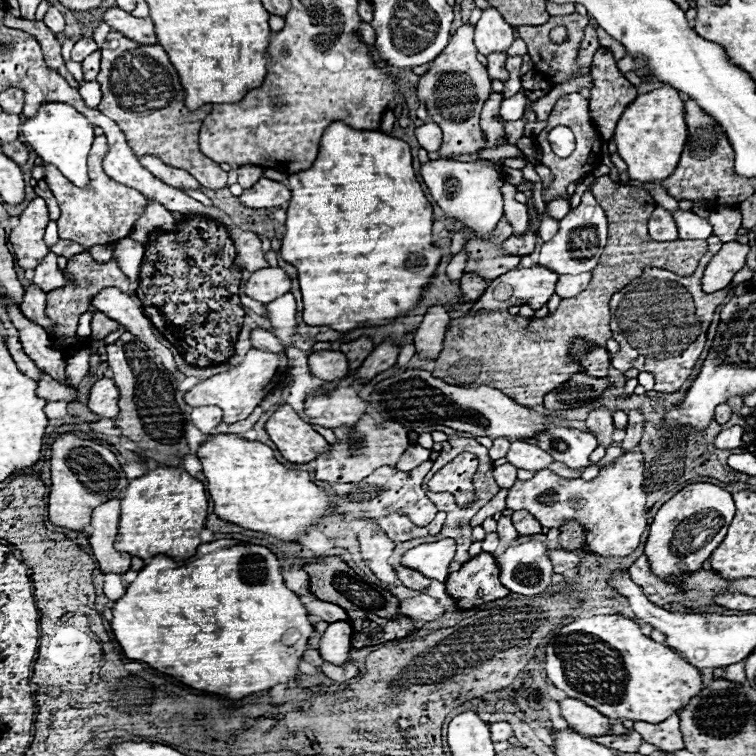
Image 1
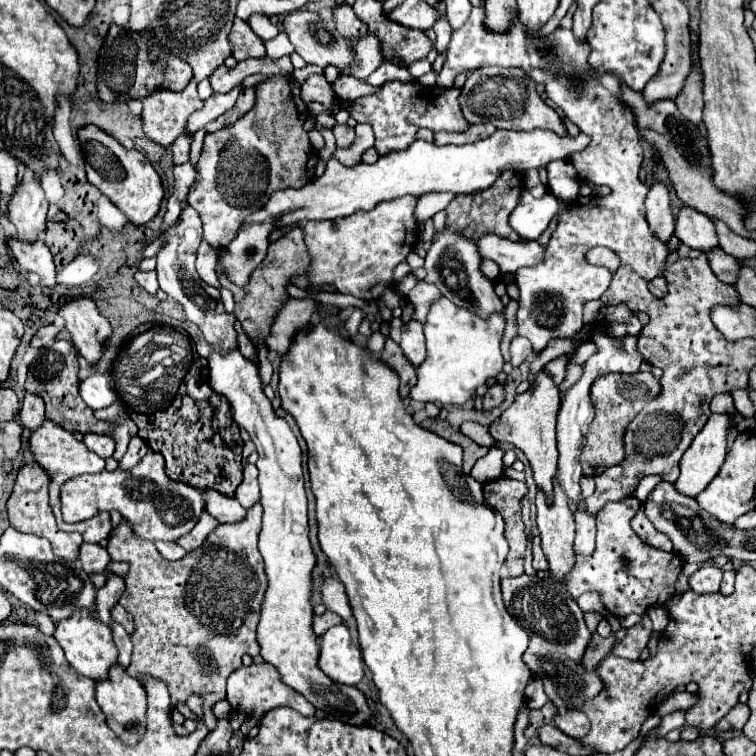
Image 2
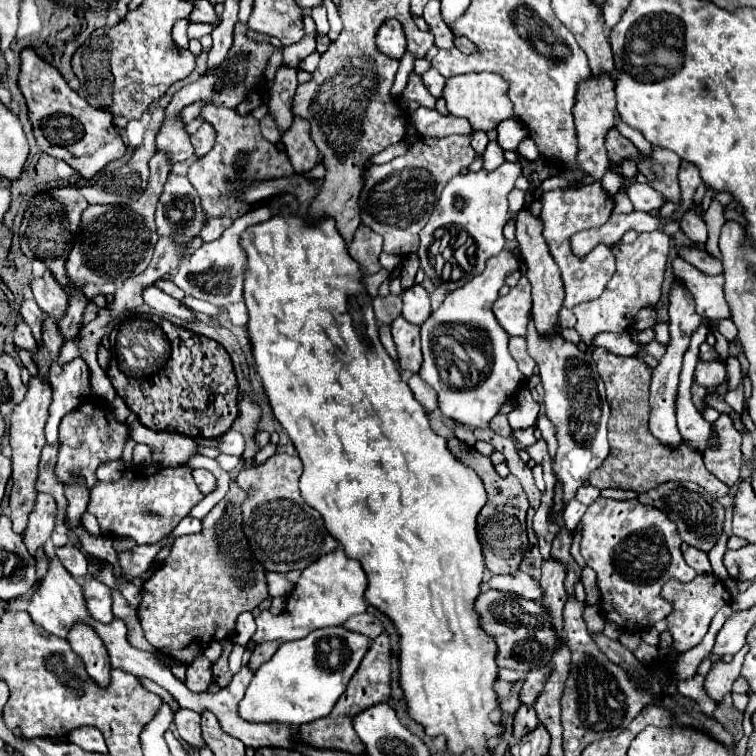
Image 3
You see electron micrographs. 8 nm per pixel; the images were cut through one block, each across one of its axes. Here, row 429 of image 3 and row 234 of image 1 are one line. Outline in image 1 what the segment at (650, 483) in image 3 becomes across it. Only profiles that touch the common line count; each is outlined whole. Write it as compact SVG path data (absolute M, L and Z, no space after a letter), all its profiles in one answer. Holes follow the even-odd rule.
M600 176L592 184L590 192L594 194L594 198L598 200L598 204L604 208L604 212L608 216L608 244L600 256L598 268L594 268L594 272L592 272L590 286L574 298L568 298L568 300L564 298L560 302L560 306L556 308L556 312L552 312L544 318L522 318L522 316L512 316L506 310L502 310L502 312L482 312L482 314L450 320L450 330L446 334L444 348L442 348L440 356L436 358L436 368L432 372L436 378L442 378L444 382L456 384L456 386L486 384L486 386L502 390L506 396L510 396L512 400L516 400L522 406L540 406L548 392L552 392L554 388L558 388L560 384L570 380L574 374L582 372L582 366L570 358L568 348L570 348L570 344L574 344L574 340L582 338L582 340L590 342L590 346L606 346L606 342L612 338L612 330L608 326L608 322L610 322L608 302L610 302L612 294L616 294L618 290L628 286L634 278L638 278L646 266L670 270L678 276L694 274L700 258L708 252L706 240L672 240L672 242L652 240L648 236L646 222L648 222L648 206L652 206L654 198L648 190L638 188L638 186L620 186L620 184L612 182L610 176Z

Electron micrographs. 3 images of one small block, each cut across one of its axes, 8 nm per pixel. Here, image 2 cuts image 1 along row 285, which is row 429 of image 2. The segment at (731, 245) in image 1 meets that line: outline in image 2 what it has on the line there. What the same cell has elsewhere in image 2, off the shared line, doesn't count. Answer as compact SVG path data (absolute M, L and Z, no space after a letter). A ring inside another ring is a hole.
M712 414L706 422L706 426L700 430L700 434L694 438L694 442L690 444L690 448L686 450L686 454L680 460L680 478L674 482L676 490L686 494L686 496L696 496L700 494L710 480L720 472L724 460L726 460L726 442L728 442L728 420L730 414Z

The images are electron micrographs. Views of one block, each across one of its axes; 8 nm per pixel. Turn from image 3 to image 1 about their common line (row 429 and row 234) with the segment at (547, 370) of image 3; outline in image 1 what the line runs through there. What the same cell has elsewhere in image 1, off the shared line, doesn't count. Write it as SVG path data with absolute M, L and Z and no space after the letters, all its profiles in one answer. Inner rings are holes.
M590 192L582 196L578 208L572 208L562 220L558 234L544 242L540 248L540 266L550 268L556 274L582 274L592 272L606 246L606 214Z

